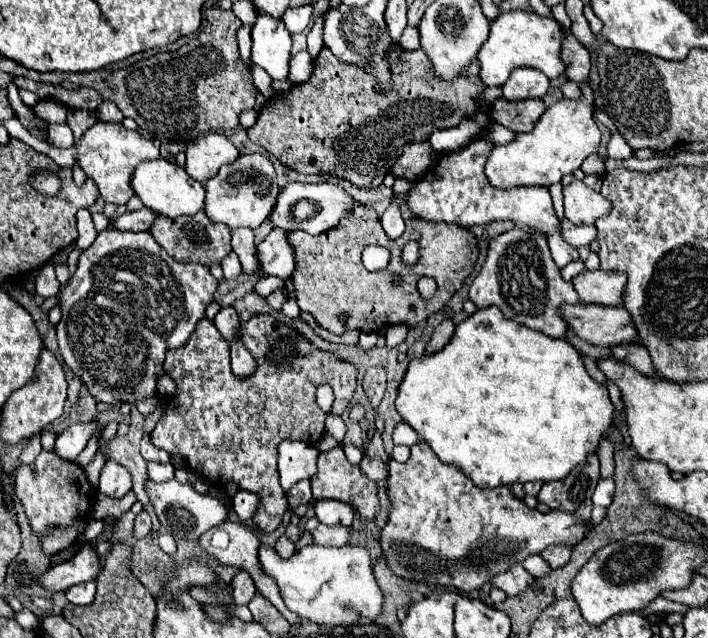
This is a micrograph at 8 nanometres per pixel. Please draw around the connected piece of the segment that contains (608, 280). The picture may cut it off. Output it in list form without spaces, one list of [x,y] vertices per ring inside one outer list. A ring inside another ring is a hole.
[[[583,270],[573,278],[575,292],[587,304],[617,306],[621,302],[627,276],[623,272],[605,272],[605,270]]]

